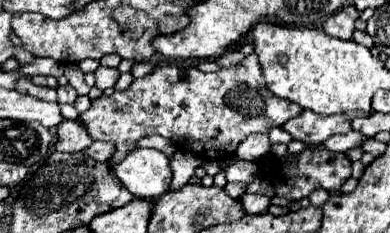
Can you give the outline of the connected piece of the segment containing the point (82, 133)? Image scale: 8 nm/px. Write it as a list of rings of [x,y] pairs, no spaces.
[[[80,119],[74,121],[62,121],[58,125],[58,141],[56,141],[56,151],[66,151],[66,153],[76,153],[84,151],[90,147],[92,137],[88,135],[86,127],[80,123]]]

